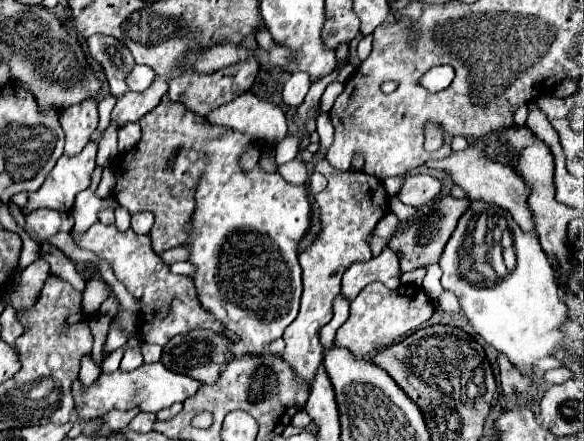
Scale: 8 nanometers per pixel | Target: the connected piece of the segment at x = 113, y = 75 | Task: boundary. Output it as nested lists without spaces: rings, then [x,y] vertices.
[[[102,34],[90,36],[86,44],[88,44],[88,54],[102,64],[106,80],[110,84],[110,92],[114,96],[126,94],[128,92],[126,74],[130,74],[130,70],[134,68],[134,58],[130,50],[126,50],[126,46],[122,46],[122,42],[118,42],[116,38]]]

